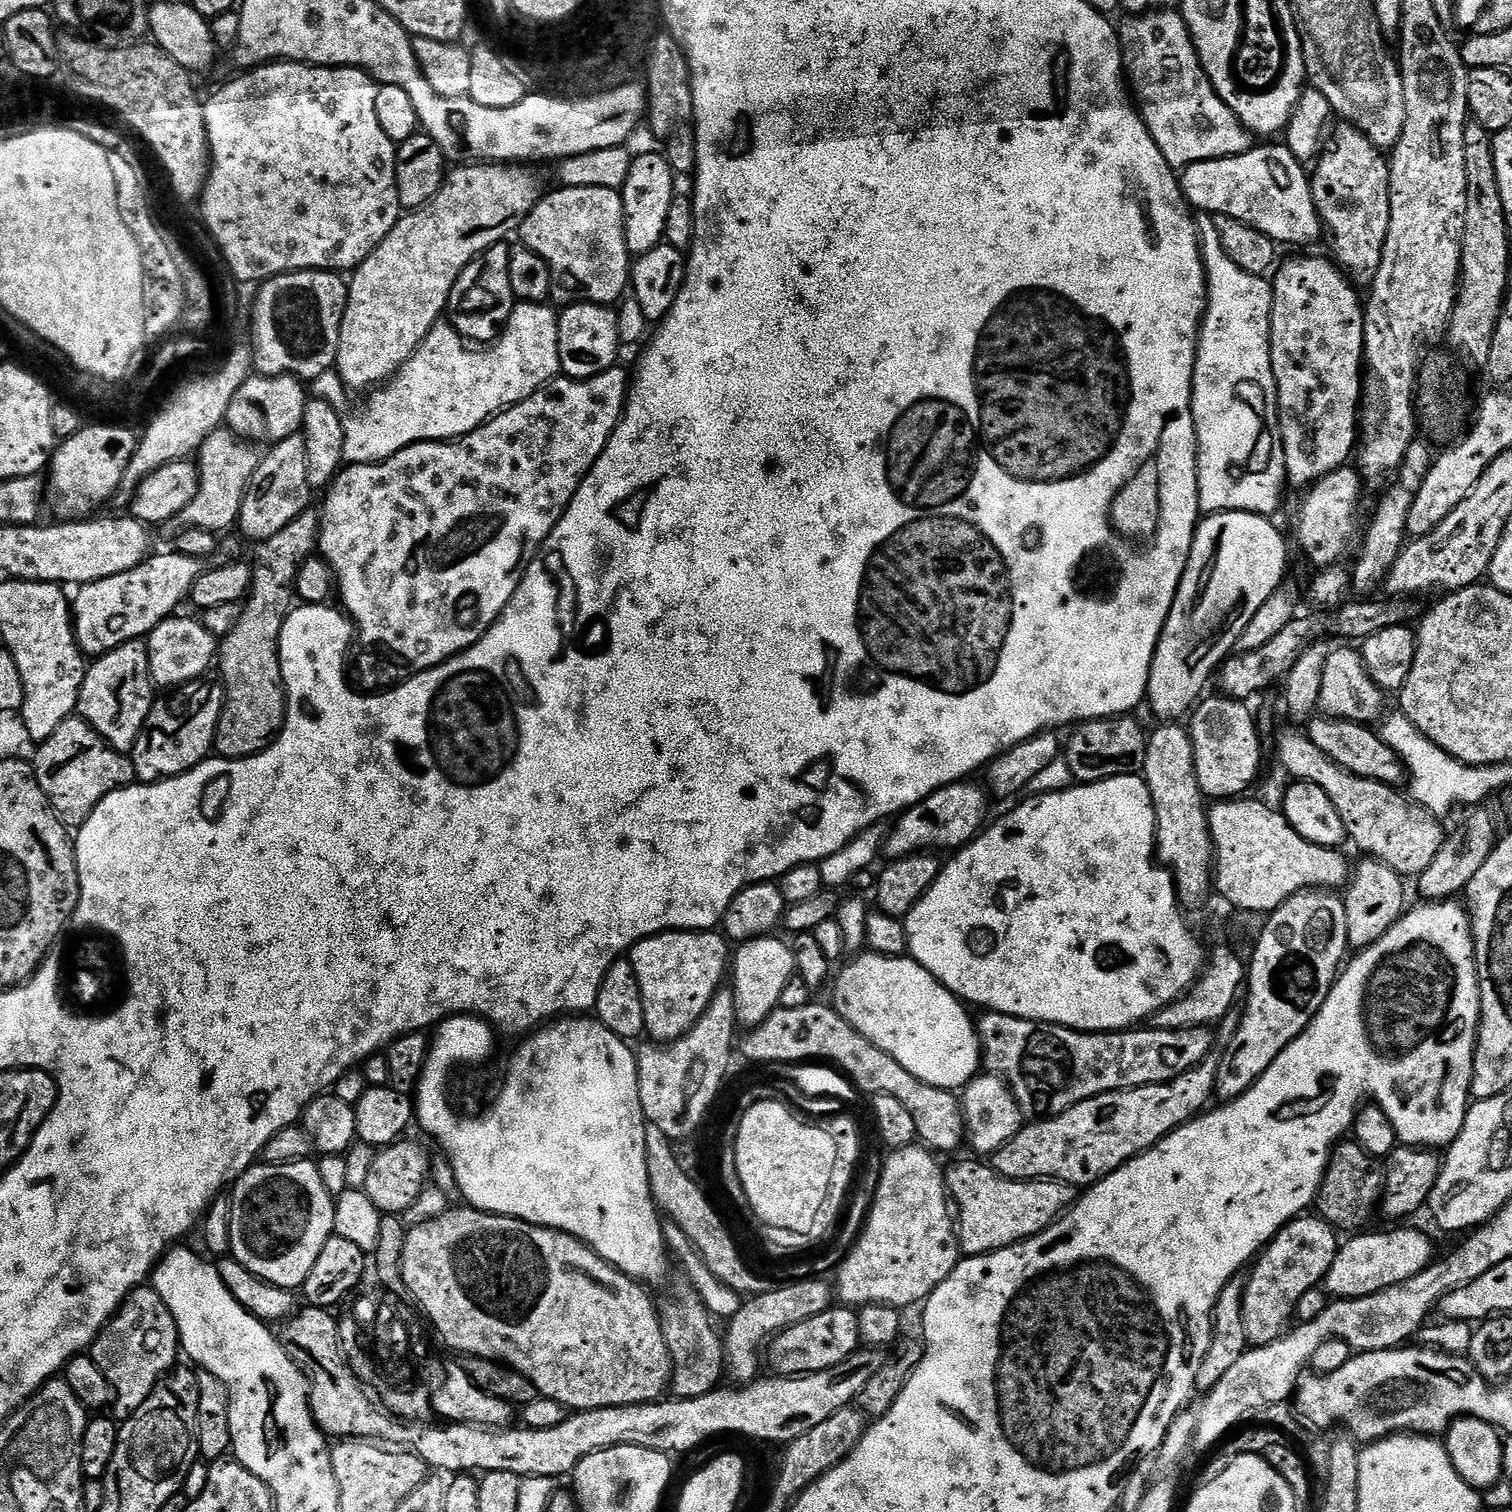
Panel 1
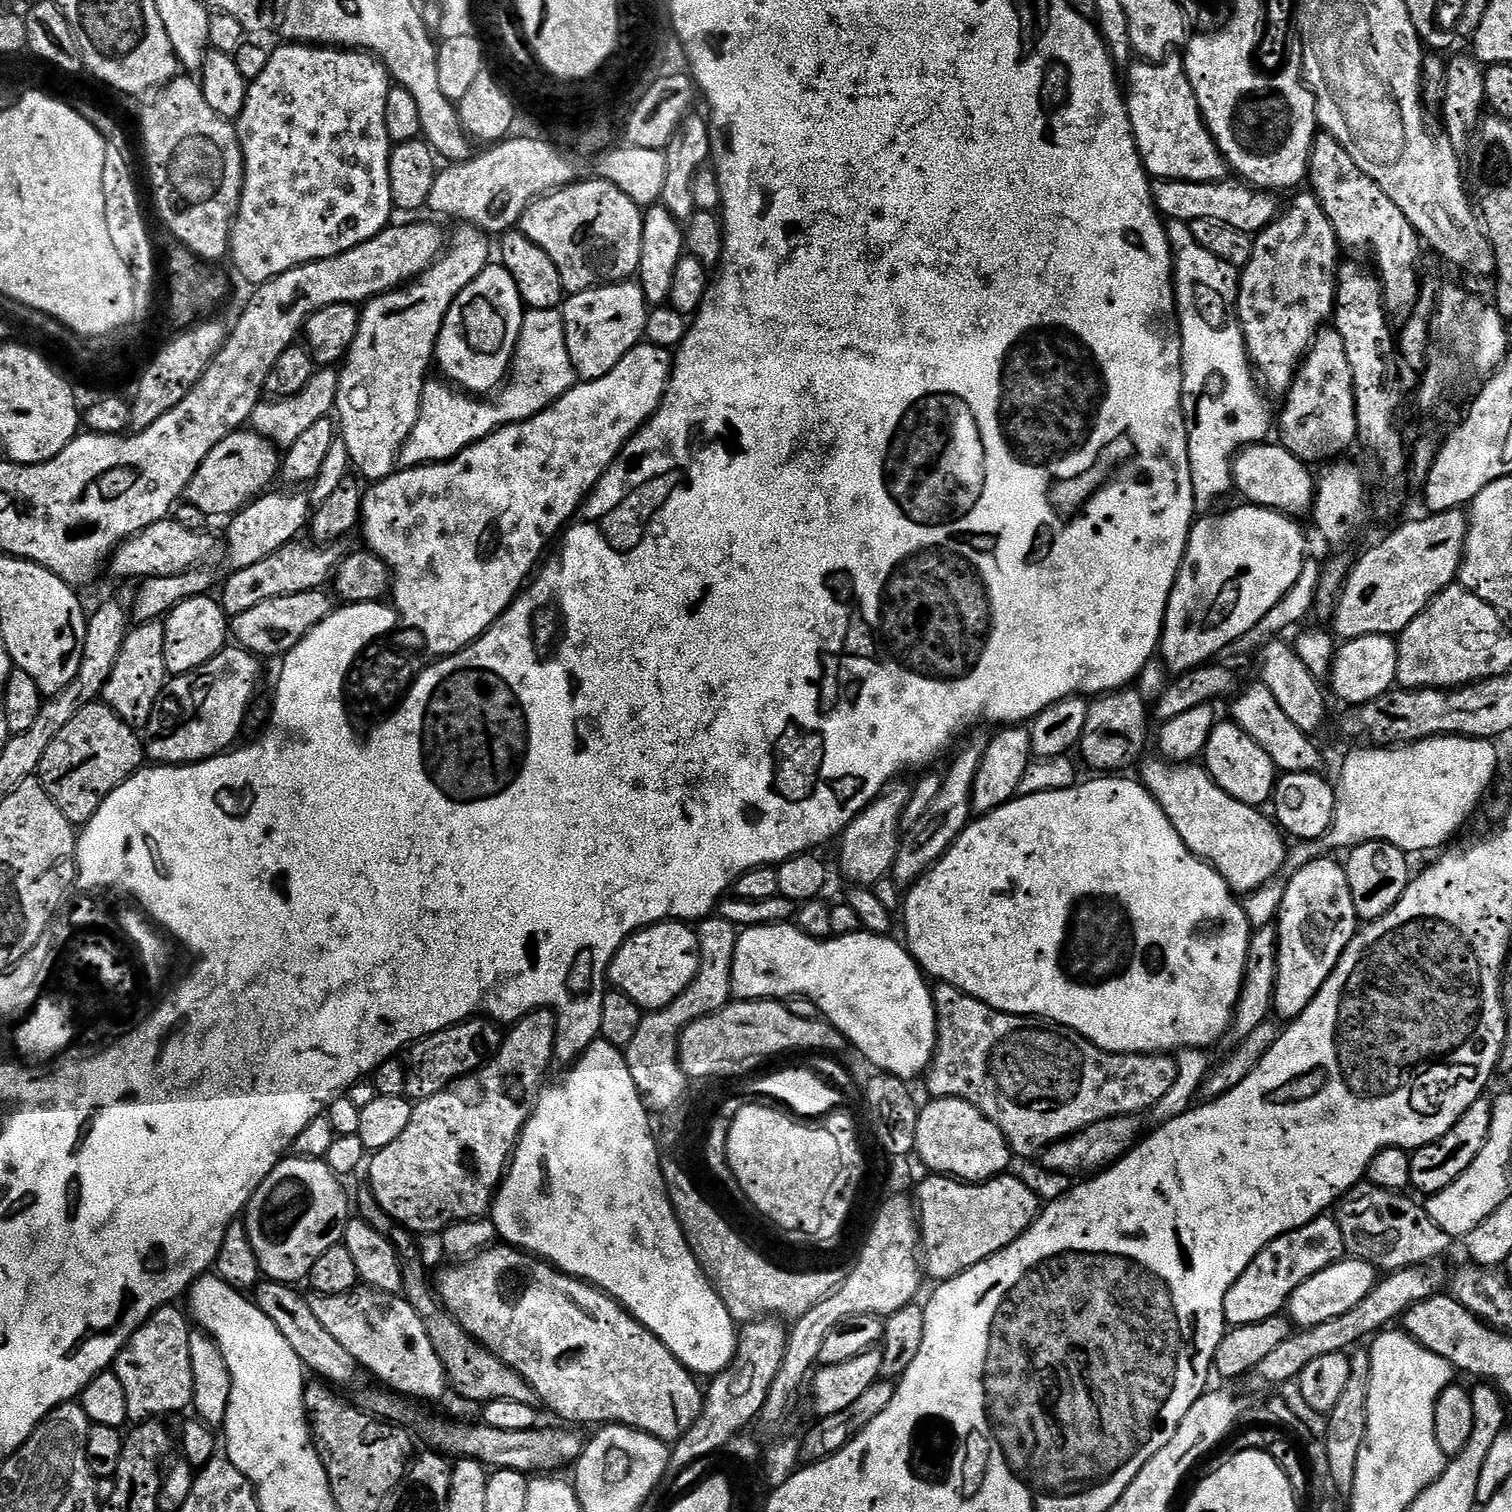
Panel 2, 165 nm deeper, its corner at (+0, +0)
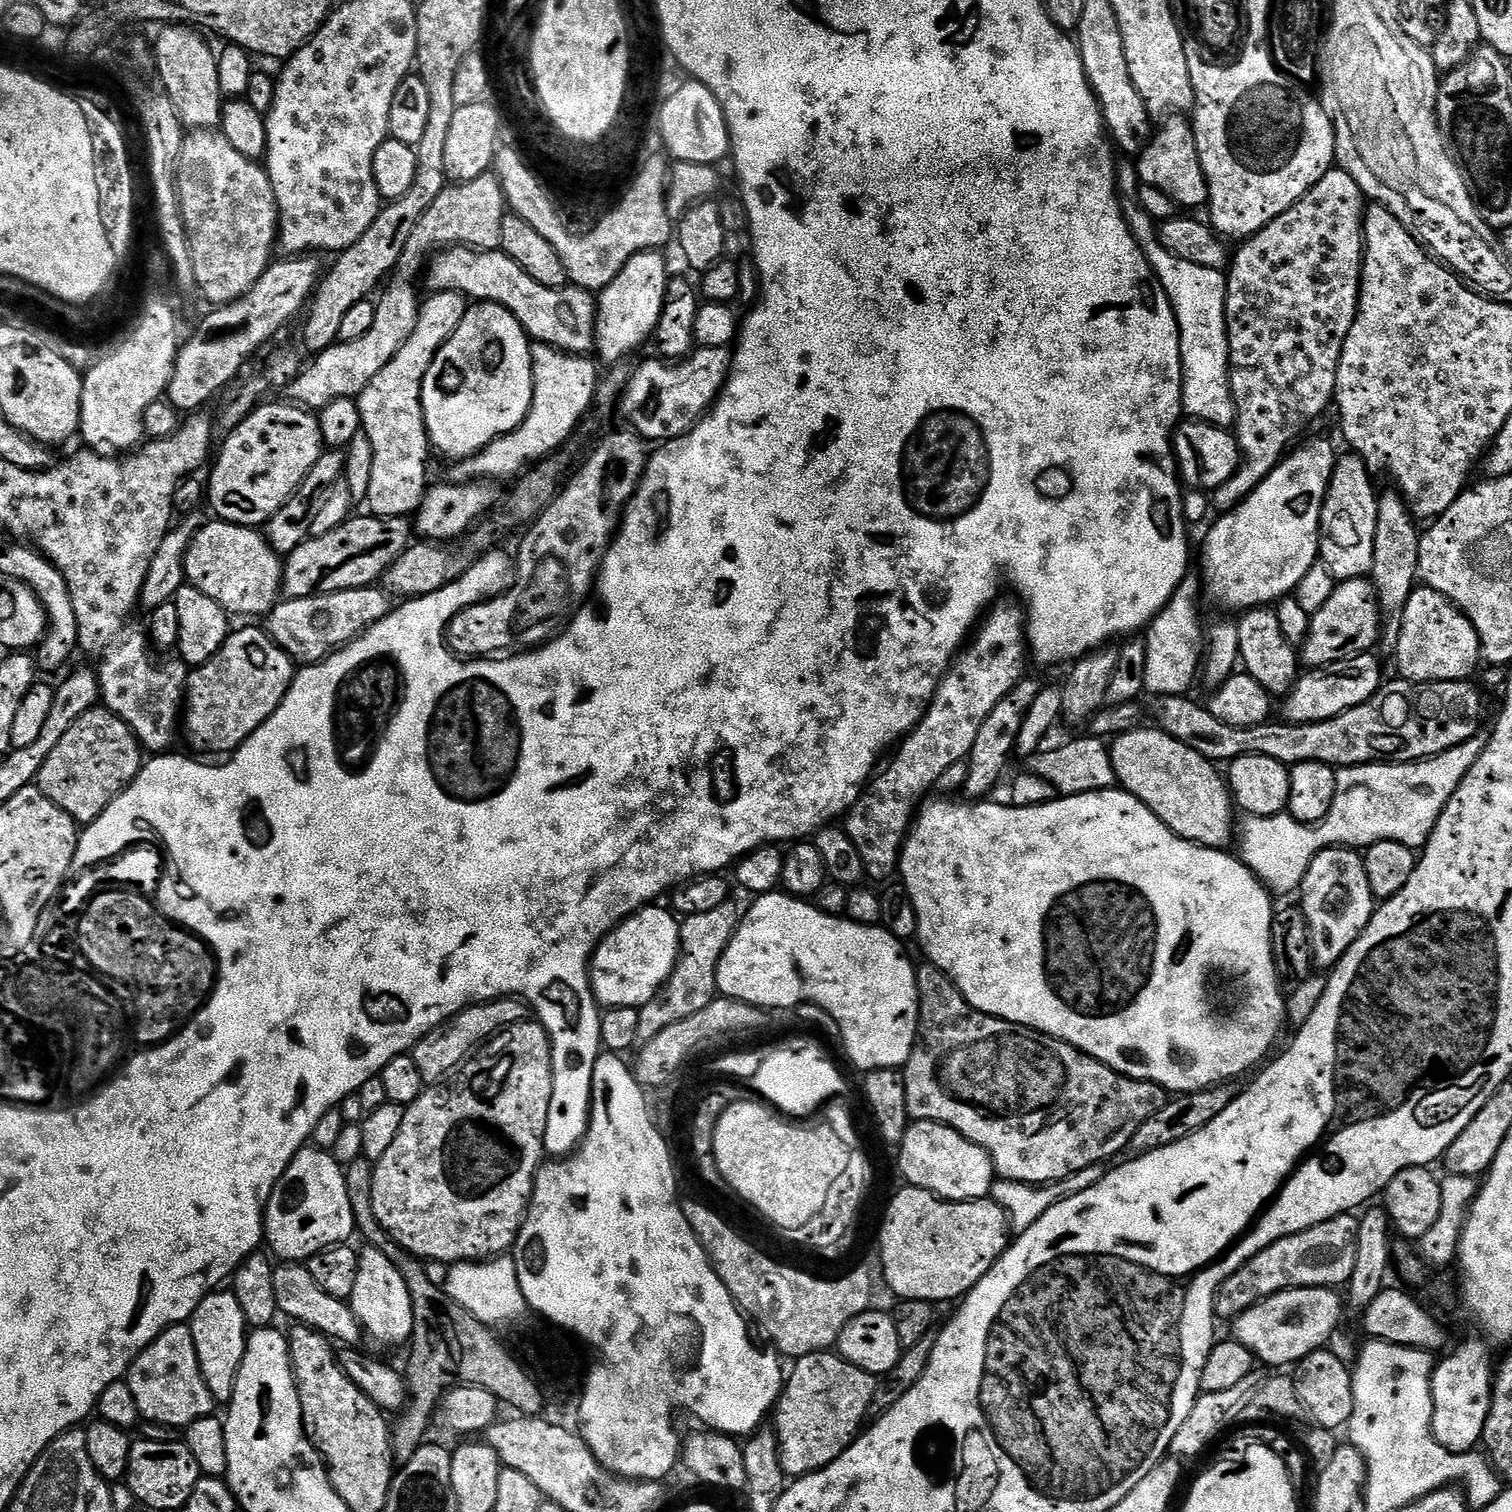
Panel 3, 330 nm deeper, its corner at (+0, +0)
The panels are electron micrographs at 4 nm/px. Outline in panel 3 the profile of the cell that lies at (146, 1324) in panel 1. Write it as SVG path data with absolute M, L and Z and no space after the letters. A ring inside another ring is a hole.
M187 1323L170 1326L146 1350L134 1358L126 1377L134 1402L138 1402L141 1421L161 1424L164 1428L188 1427L199 1419L211 1417L218 1405L198 1362L198 1350L194 1350L194 1334Z

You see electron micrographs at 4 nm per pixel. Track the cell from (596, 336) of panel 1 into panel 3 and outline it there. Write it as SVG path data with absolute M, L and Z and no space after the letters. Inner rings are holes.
M660 250L634 254L634 258L626 262L618 278L614 278L614 282L610 282L599 293L594 352L605 360L605 365L627 361L628 355L638 351L643 346L644 339L647 336L649 339L655 333L670 279L664 255Z

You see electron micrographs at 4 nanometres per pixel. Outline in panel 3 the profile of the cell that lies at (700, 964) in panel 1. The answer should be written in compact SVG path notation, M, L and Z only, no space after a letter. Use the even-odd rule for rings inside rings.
M649 906L622 921L596 948L590 965L592 992L604 1008L641 1008L670 978L680 956L680 920L667 907Z

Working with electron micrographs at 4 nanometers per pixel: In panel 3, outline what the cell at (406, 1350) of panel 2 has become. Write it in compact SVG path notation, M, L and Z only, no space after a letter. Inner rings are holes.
M280 1262L274 1270L274 1299L280 1307L280 1316L289 1316L296 1324L305 1324L308 1328L314 1328L322 1335L339 1342L344 1346L359 1345L362 1340L362 1329L358 1318L352 1312L351 1303L330 1298L326 1290L322 1290L314 1282L310 1270L300 1262Z

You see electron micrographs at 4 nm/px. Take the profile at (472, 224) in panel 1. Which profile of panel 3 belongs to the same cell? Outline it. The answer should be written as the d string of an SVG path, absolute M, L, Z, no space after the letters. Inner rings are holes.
M434 292L420 305L414 332L358 397L360 426L374 446L374 471L370 473L367 511L378 517L408 518L424 500L428 481L428 431L422 410L422 382L438 350L458 330L458 322L467 314L470 301L461 292Z

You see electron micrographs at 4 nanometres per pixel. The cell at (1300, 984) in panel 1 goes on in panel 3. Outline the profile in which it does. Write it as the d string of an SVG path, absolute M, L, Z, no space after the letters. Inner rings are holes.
M1343 846L1325 848L1323 852L1319 852L1314 862L1310 862L1310 870L1306 870L1302 885L1303 896L1302 907L1310 926L1315 967L1331 970L1360 937L1374 911L1374 897L1370 890L1370 878L1366 878L1363 855Z

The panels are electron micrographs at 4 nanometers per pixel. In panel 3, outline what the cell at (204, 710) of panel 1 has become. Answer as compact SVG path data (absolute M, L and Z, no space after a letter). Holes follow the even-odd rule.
M263 627L240 628L226 638L226 642L210 658L210 662L193 667L188 678L188 690L184 697L182 709L182 732L188 735L188 740L200 752L235 753L241 744L258 730L278 710L282 698L288 693L288 687L296 677L297 661L286 654L273 641Z

